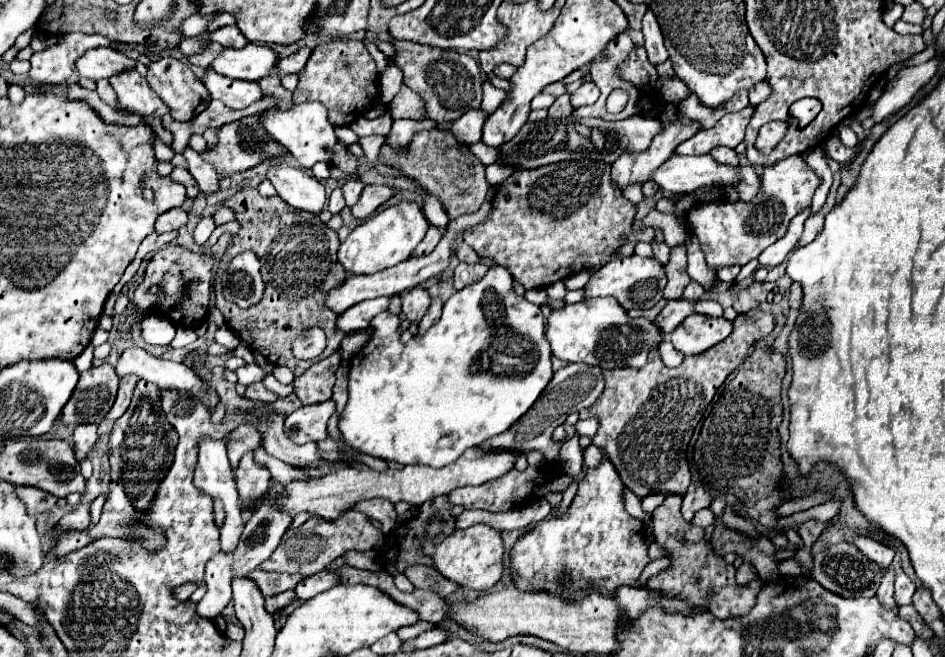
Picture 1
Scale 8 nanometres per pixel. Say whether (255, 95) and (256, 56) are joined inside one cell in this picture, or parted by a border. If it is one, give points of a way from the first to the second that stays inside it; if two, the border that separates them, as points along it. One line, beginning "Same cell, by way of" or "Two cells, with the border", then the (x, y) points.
Two cells, with the border (209, 68), (213, 68), (213, 71), (216, 71), (217, 73), (224, 75), (225, 77), (229, 77), (229, 79), (240, 79), (258, 82)

